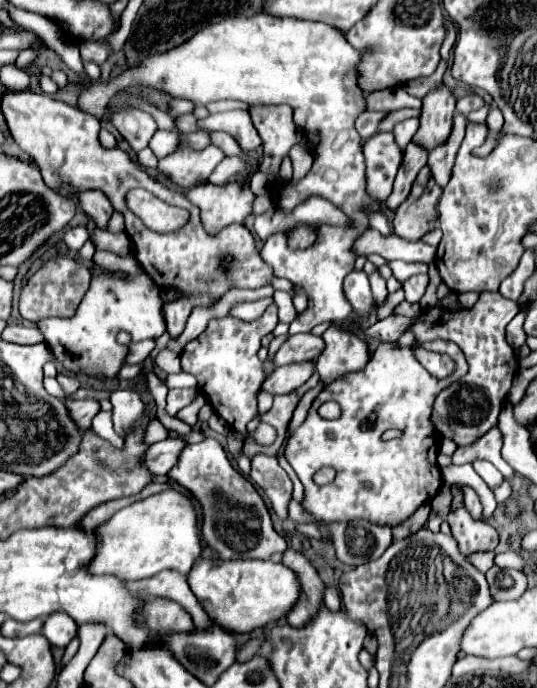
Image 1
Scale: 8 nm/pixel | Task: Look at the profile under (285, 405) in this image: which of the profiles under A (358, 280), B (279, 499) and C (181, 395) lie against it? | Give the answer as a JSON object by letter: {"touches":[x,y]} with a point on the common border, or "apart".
{"A":"apart","B":{"touches":[267,454]},"C":"apart"}

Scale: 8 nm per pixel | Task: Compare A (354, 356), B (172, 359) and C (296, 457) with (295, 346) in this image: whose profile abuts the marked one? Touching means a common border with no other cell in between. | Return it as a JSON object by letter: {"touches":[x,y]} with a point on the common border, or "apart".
{"A":{"touches":[323,347]},"B":"apart","C":"apart"}

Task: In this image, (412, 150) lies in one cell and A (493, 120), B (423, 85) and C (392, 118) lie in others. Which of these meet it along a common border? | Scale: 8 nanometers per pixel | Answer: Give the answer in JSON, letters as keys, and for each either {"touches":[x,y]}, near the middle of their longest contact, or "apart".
{"A":"apart","B":"apart","C":"apart"}

